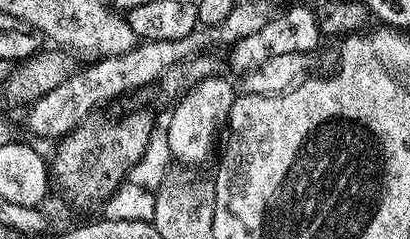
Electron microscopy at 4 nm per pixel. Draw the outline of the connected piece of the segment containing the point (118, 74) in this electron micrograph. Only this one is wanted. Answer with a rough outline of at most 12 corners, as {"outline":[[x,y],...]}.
{"outline":[[197,29],[92,61],[28,107],[25,126],[56,140],[197,55]]}

